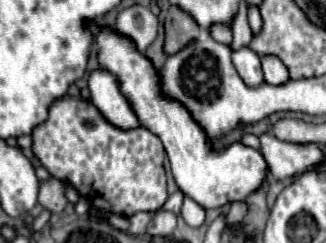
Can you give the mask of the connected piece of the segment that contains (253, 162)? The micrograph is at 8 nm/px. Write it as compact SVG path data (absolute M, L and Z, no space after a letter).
M98 28L96 42L100 46L98 60L102 68L112 72L120 80L124 94L130 98L132 108L140 118L140 124L162 140L170 160L172 176L186 196L190 196L204 208L222 208L228 202L246 200L250 192L260 188L268 166L258 150L236 142L222 152L214 152L206 144L204 130L192 120L188 110L180 102L162 96L152 62L144 54L140 54L128 38L116 34L112 28Z

